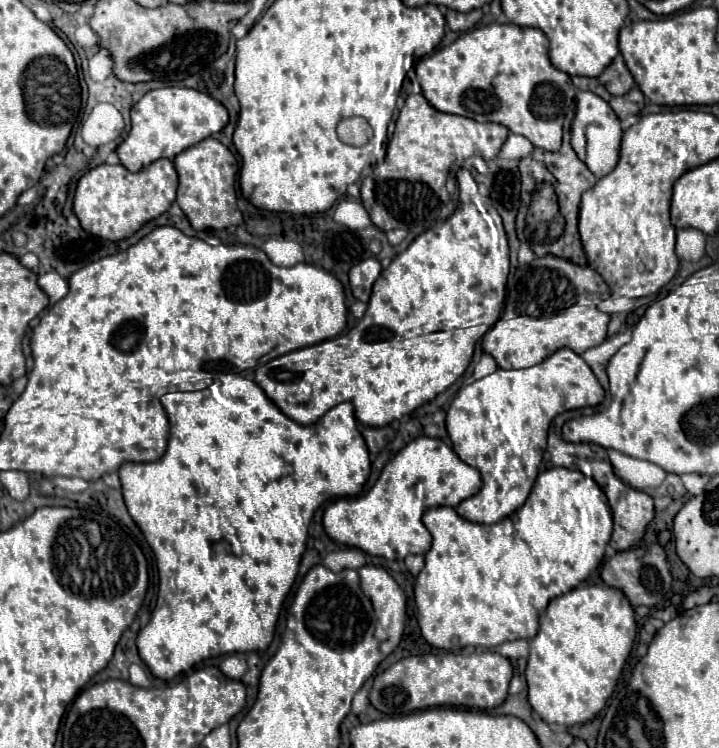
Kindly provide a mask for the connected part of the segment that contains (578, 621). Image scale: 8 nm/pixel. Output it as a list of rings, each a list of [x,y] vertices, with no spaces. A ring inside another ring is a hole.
[[[582,583],[572,591],[552,599],[540,616],[538,635],[530,641],[530,657],[526,666],[528,701],[532,709],[548,725],[578,725],[594,719],[612,697],[622,667],[630,655],[636,637],[634,608],[626,595],[606,584]]]

